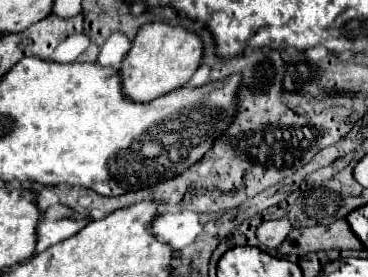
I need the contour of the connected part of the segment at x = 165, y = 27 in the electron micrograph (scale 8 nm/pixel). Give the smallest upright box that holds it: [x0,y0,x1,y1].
[119,22,203,102]

